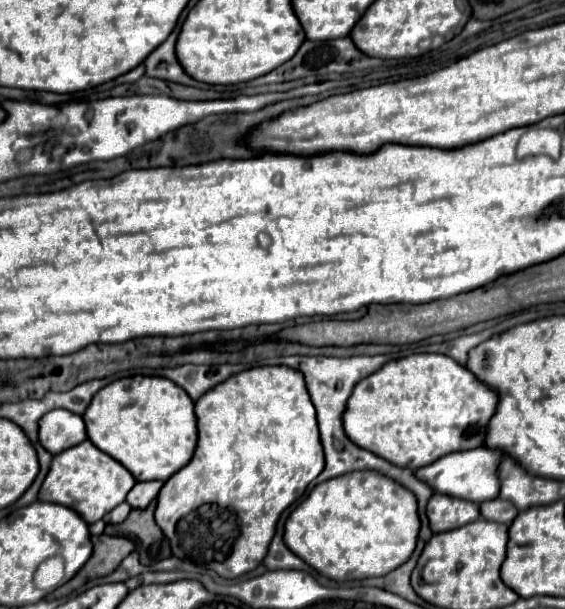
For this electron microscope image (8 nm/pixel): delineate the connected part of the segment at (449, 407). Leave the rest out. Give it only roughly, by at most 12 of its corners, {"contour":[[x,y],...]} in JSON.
{"contour":[[447,355],[355,385],[343,425],[415,471],[481,447],[499,395]]}

